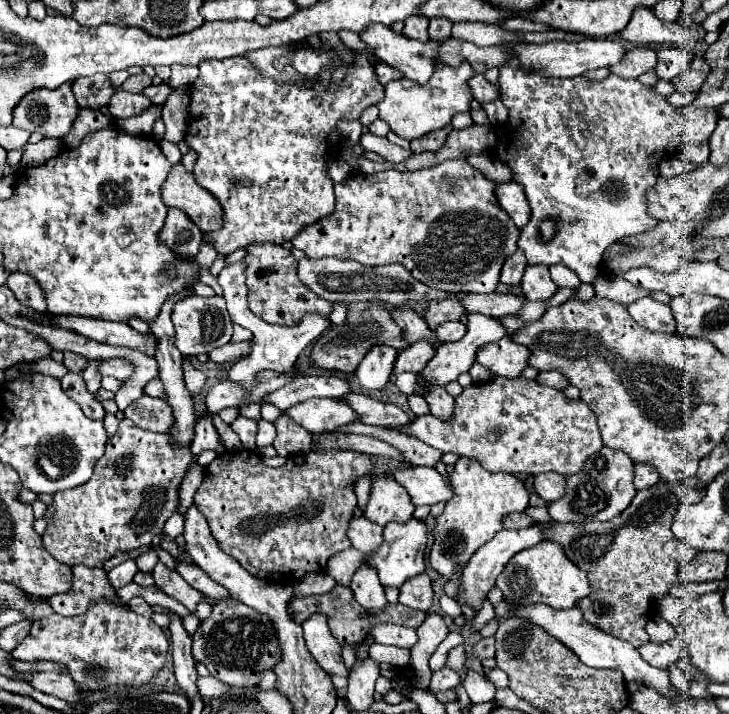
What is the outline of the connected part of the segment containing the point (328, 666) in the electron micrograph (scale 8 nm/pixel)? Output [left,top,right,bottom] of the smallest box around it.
[303,613,349,675]

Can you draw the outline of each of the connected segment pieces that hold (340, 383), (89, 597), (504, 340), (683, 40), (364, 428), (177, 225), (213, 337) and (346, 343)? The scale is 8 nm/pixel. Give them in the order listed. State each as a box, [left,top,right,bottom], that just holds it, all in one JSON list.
[[261,377,349,411],[49,565,119,617],[477,337,531,379],[619,7,691,47],[335,421,443,467],[159,209,203,261],[171,295,233,357],[311,301,409,373]]

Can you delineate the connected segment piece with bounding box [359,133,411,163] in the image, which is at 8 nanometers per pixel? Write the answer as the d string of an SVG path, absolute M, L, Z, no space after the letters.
M365 133L361 135L361 141L359 141L367 151L375 151L379 155L383 155L387 161L391 163L401 163L405 161L407 157L411 157L411 151L407 149L401 149L397 145L393 145L391 141L387 141L385 137L377 137L377 135L371 135L371 133Z

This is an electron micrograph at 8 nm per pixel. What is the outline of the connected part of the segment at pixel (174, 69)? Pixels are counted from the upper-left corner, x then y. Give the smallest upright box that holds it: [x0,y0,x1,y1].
[171,65,199,89]

